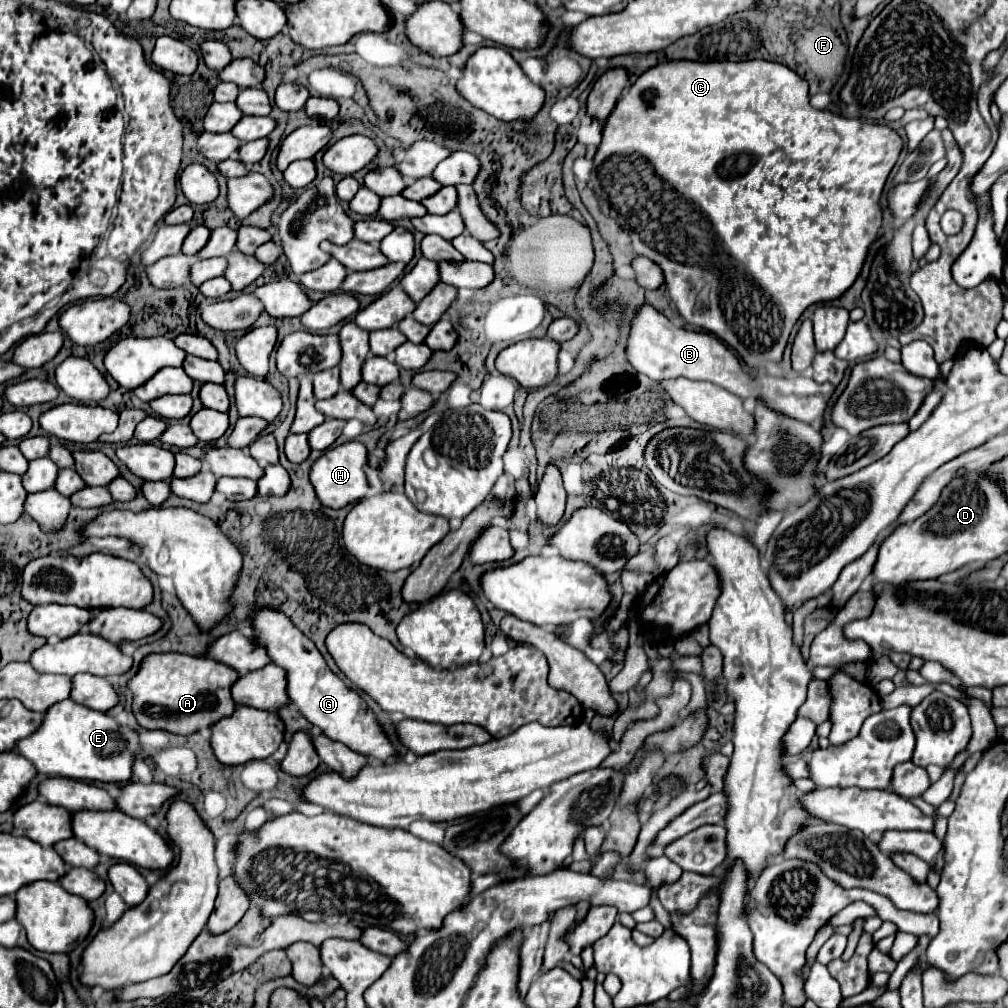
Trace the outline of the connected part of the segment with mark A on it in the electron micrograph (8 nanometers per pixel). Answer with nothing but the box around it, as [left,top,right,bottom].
[128,653,240,735]

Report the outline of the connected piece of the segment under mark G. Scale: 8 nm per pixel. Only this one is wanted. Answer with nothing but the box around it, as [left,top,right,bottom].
[252,609,398,761]

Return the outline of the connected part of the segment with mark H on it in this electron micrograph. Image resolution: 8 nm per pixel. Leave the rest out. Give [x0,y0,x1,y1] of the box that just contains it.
[310,441,368,509]

